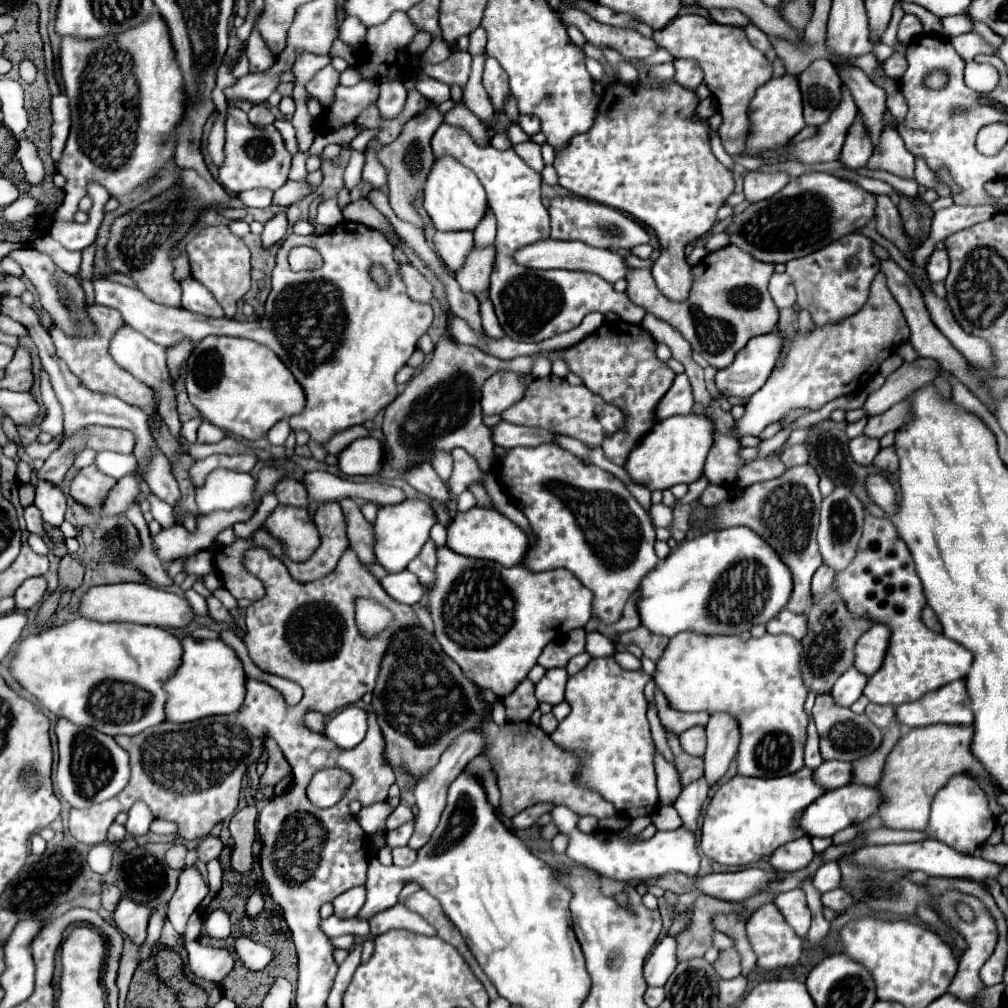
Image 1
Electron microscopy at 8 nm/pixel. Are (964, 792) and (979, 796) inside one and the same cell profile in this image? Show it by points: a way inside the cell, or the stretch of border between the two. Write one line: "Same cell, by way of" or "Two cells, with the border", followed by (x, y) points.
Same cell, by way of (971, 801)

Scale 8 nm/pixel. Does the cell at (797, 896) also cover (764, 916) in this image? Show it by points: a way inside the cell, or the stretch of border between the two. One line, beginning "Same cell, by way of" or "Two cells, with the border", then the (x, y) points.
Two cells, with the border (774, 902), (787, 920), (787, 923), (792, 927), (792, 930), (795, 930), (799, 937), (805, 939)

